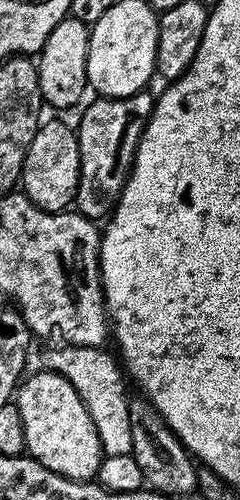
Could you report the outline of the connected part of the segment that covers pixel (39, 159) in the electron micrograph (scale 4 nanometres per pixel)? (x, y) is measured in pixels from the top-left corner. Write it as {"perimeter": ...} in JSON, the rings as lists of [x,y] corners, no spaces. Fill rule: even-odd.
{"perimeter":[[[44,120],[40,124],[37,135],[33,135],[33,143],[29,143],[29,151],[25,155],[23,176],[21,178],[22,192],[37,207],[50,213],[62,213],[72,208],[79,182],[79,134],[63,121]]]}

